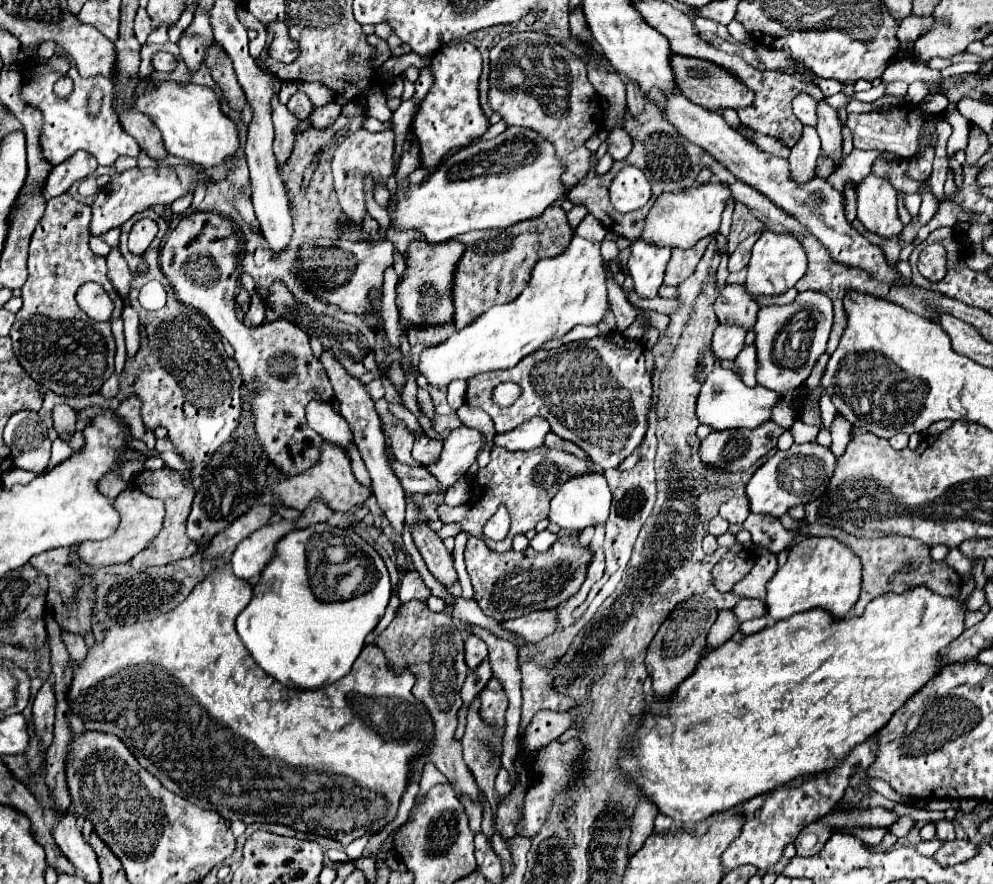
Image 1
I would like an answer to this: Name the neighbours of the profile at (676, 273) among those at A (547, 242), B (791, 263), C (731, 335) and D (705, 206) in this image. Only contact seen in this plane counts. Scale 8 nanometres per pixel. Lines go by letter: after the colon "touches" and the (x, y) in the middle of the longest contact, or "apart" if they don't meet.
A: apart
B: apart
C: apart
D: touches (695, 243)

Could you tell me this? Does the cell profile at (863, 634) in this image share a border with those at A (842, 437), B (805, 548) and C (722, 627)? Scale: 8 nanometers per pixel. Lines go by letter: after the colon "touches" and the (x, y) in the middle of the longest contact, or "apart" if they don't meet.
A: apart
B: touches (813, 608)
C: touches (723, 643)

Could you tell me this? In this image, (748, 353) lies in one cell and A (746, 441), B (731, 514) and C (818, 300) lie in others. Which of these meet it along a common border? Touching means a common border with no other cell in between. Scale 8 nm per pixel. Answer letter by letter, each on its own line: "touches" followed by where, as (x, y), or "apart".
A: apart
B: apart
C: touches (757, 363)

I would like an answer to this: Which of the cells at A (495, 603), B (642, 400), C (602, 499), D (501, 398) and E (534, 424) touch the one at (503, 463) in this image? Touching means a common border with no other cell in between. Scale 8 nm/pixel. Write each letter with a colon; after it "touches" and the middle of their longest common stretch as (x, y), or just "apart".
A: touches (487, 545)
B: touches (593, 463)
C: touches (561, 486)
D: apart
E: touches (517, 450)

